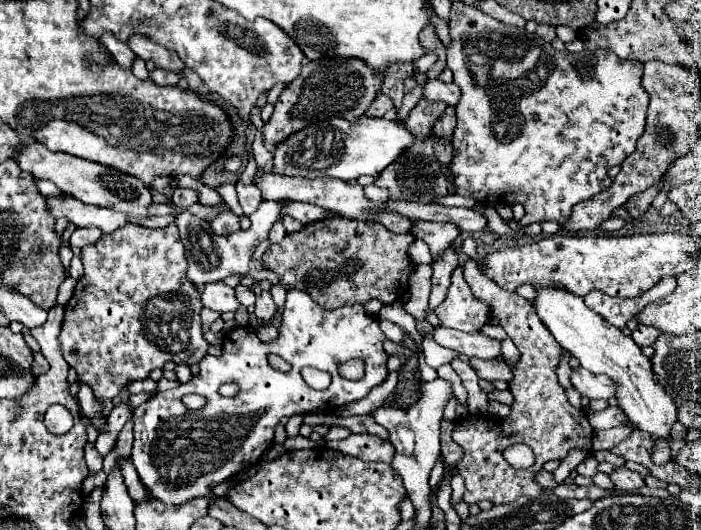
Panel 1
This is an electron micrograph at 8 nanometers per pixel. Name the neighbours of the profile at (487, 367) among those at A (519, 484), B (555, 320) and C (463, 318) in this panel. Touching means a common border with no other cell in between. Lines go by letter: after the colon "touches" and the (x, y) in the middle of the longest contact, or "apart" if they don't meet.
A: touches (513, 374)
B: apart
C: apart

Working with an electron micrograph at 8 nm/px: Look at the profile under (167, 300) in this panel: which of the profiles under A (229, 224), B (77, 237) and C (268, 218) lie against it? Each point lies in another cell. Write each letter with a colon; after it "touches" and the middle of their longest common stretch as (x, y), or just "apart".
A: apart
B: touches (94, 242)
C: touches (186, 257)

